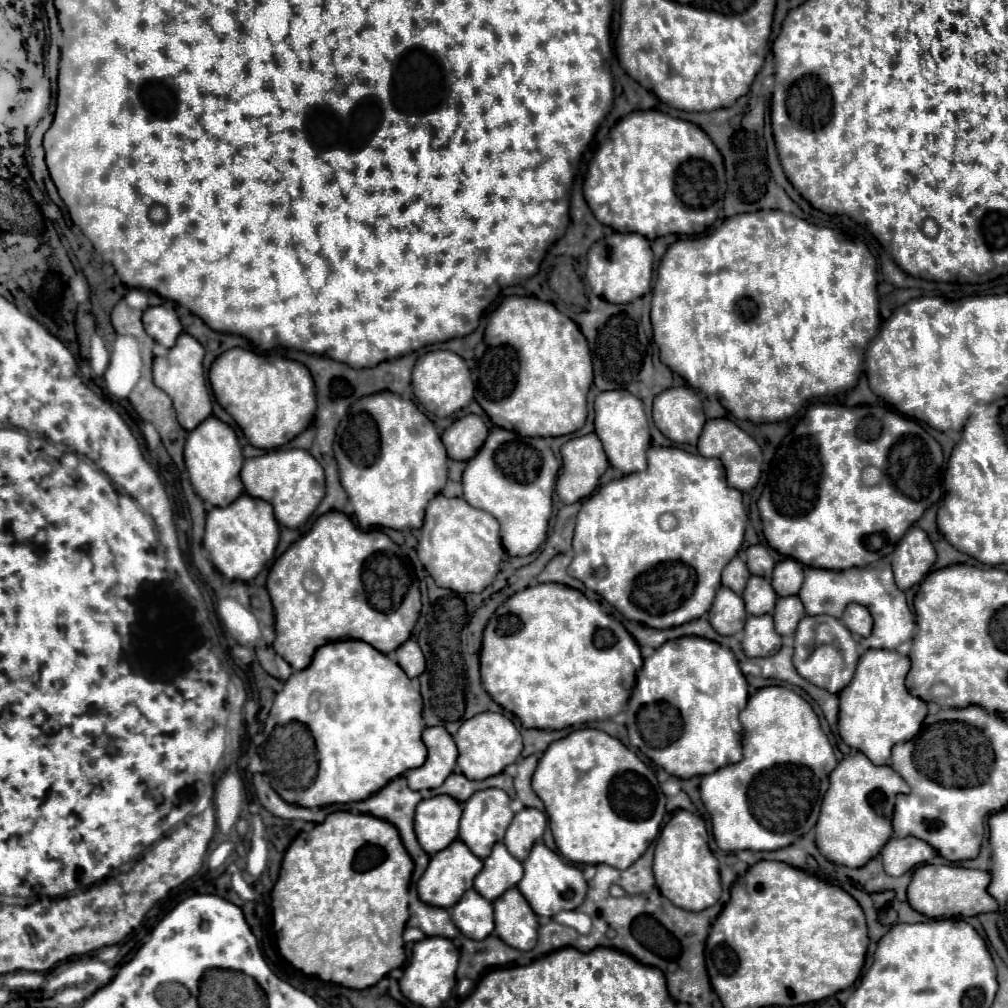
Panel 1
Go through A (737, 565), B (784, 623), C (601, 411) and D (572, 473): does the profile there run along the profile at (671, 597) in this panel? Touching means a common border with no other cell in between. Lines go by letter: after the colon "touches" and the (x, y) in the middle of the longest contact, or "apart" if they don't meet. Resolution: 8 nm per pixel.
A: touches (725, 566)
B: apart
C: touches (642, 470)
D: touches (591, 493)

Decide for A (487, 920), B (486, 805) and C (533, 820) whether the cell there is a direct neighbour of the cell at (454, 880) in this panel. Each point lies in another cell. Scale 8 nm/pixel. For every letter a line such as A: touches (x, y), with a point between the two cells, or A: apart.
A: touches (460, 898)
B: touches (469, 848)
C: apart

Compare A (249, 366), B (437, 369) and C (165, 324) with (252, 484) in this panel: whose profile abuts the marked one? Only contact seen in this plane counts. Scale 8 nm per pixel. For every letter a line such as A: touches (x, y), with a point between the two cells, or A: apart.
A: touches (275, 448)
B: apart
C: apart

